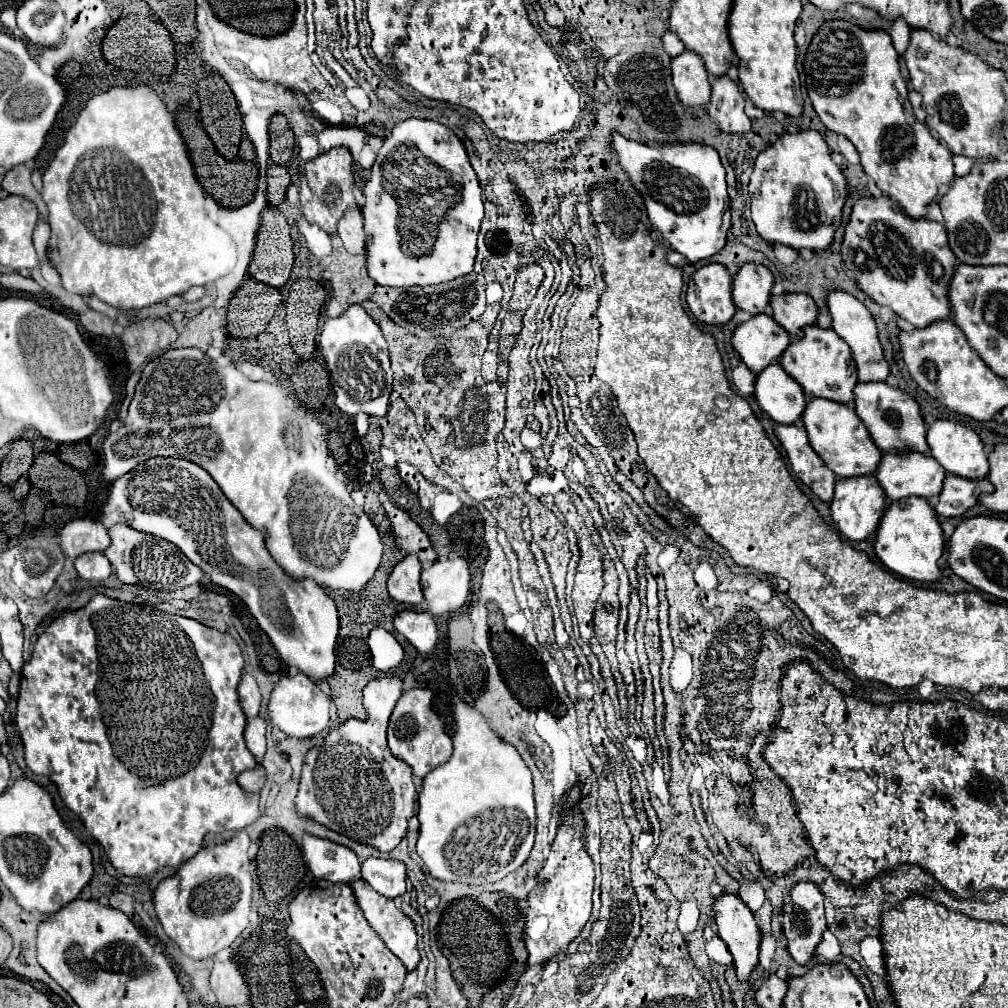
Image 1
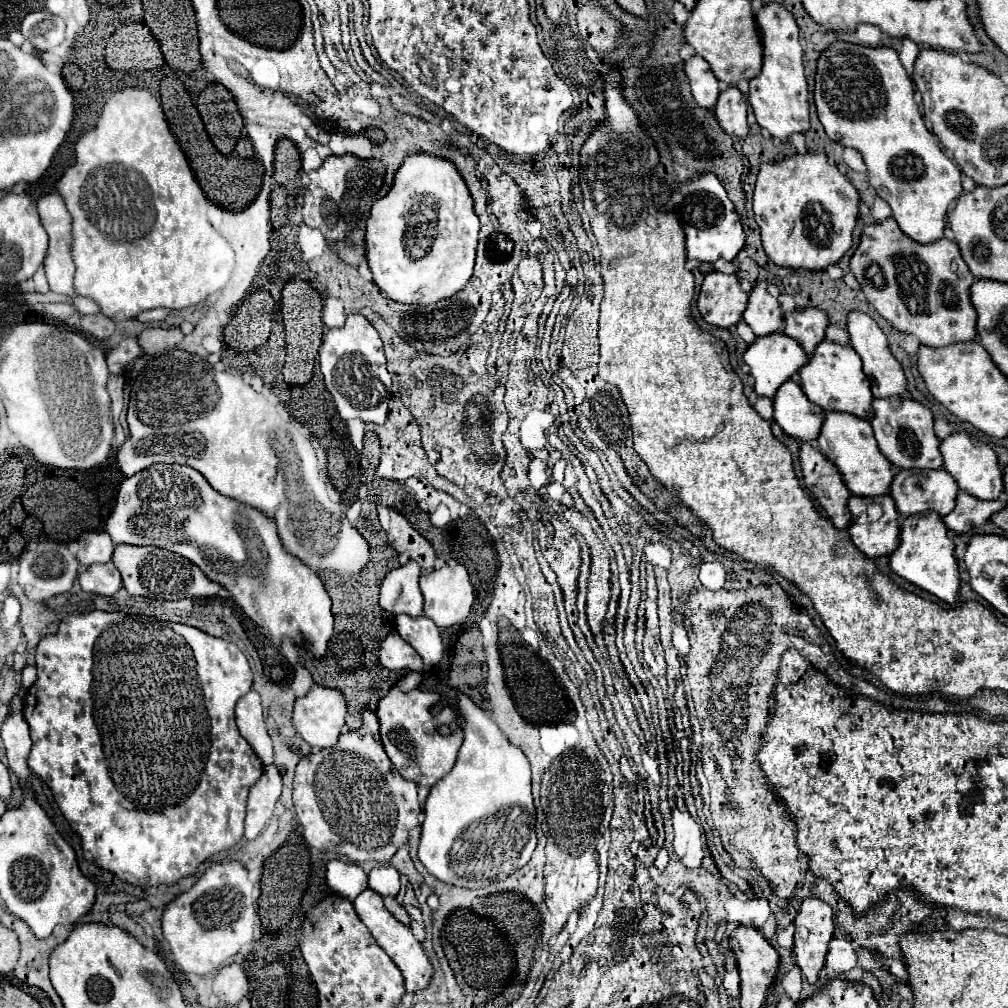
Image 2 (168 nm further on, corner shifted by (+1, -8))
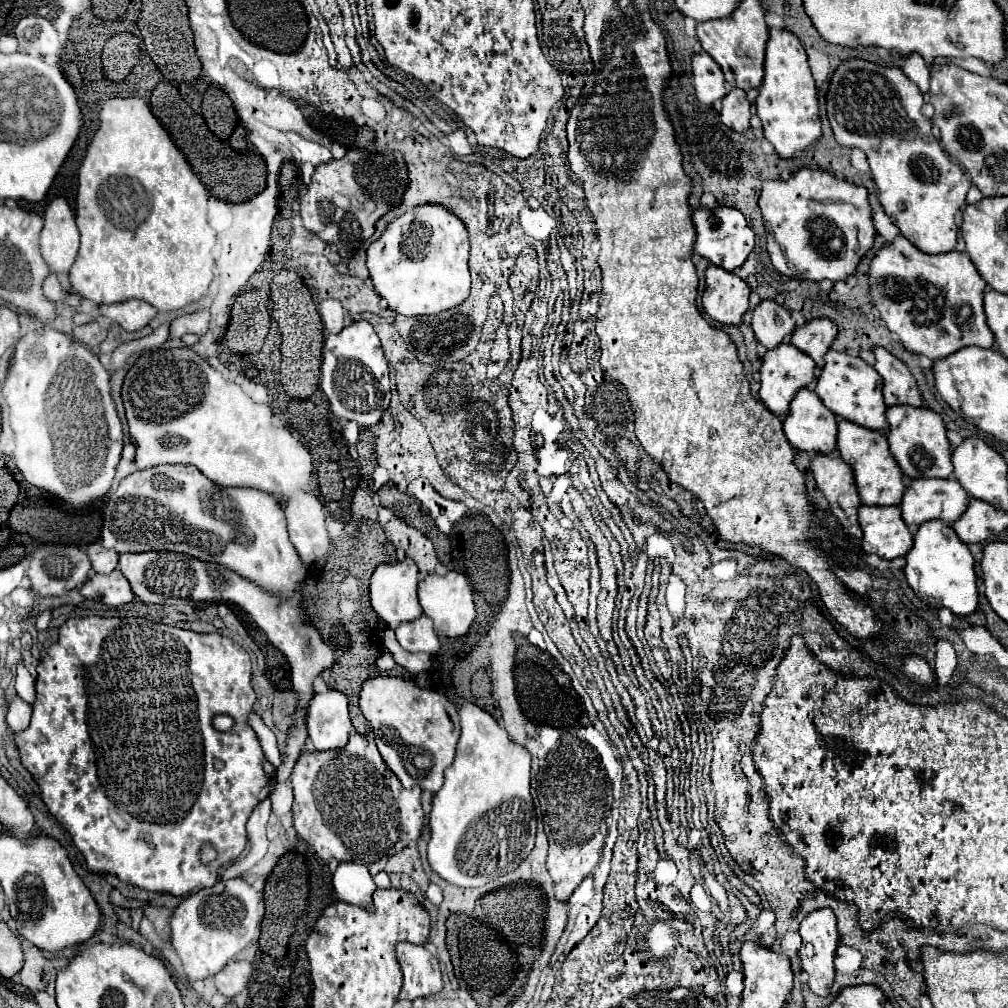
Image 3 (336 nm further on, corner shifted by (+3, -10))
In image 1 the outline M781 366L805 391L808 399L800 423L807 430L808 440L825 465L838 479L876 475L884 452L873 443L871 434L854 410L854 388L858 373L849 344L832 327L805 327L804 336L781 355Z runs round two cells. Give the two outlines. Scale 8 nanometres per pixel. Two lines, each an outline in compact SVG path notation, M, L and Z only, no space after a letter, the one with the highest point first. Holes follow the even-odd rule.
M805 327L804 336L792 341L784 355L781 355L780 363L785 372L801 385L807 399L827 399L847 405L854 403L854 388L859 380L852 350L832 327Z
M808 399L800 423L807 430L808 440L825 465L838 479L876 475L884 452L873 443L871 434L859 418L853 404L847 405L827 399Z

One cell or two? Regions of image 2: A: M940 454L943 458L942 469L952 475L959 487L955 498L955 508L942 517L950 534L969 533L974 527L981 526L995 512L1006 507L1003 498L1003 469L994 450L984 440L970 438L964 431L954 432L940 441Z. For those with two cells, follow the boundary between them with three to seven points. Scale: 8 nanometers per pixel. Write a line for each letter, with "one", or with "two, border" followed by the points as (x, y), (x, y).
A: two, border (959, 490), (962, 489), (981, 499), (1002, 498)

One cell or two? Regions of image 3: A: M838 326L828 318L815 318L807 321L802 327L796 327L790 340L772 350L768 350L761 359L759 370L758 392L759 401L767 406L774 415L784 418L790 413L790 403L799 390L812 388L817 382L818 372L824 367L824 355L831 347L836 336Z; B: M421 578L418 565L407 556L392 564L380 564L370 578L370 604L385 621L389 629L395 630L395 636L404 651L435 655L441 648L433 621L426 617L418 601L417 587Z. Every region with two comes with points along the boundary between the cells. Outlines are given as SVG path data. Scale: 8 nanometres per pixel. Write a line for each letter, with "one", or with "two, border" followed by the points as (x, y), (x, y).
A: two, border (788, 341), (803, 351), (815, 363), (818, 371)
B: two, border (423, 613), (415, 619), (402, 621), (395, 629)

